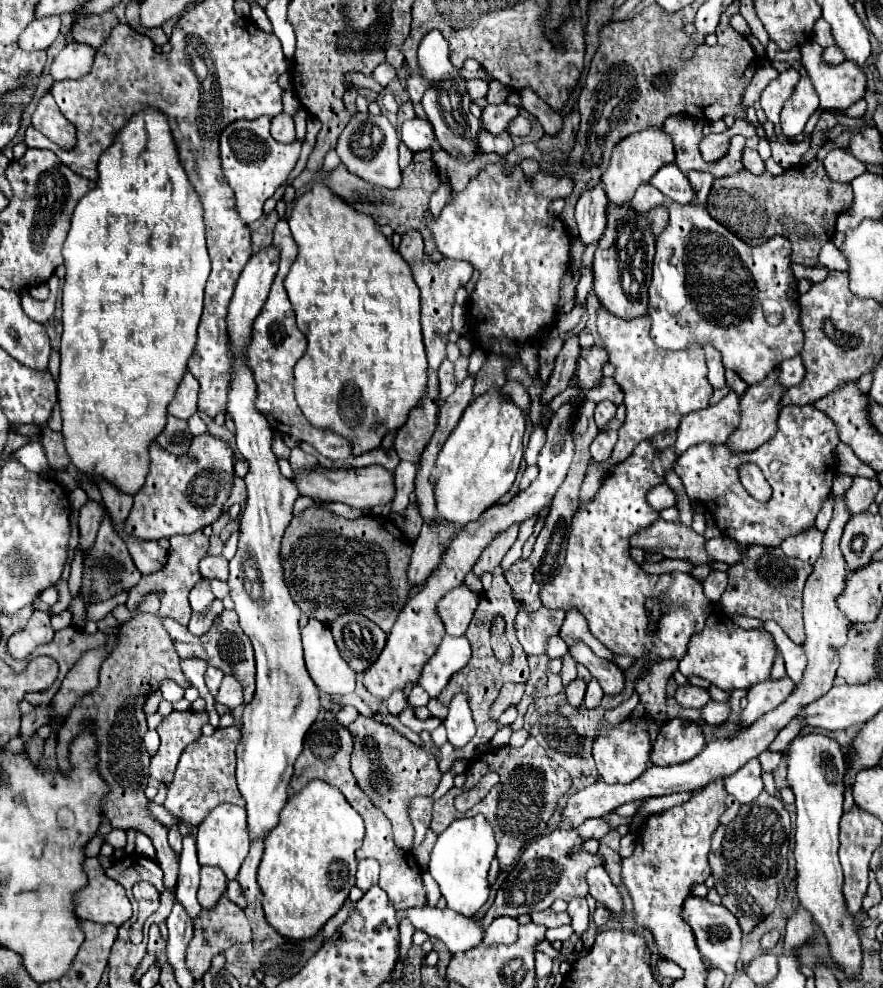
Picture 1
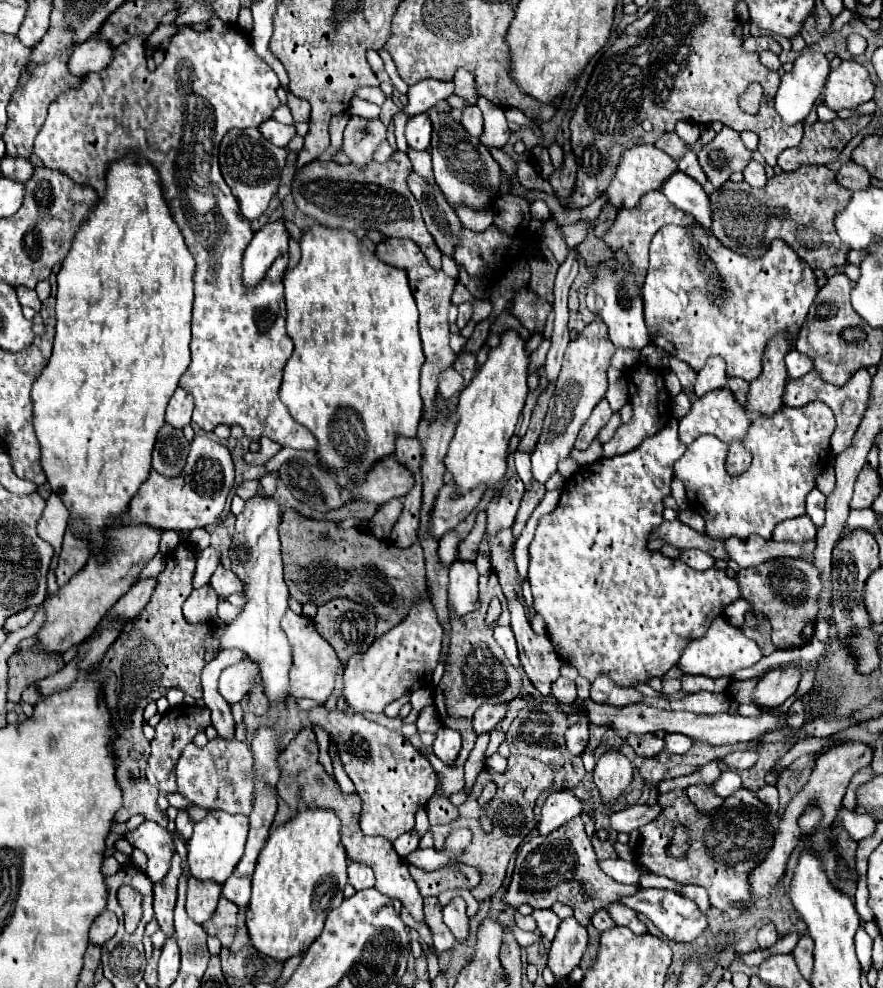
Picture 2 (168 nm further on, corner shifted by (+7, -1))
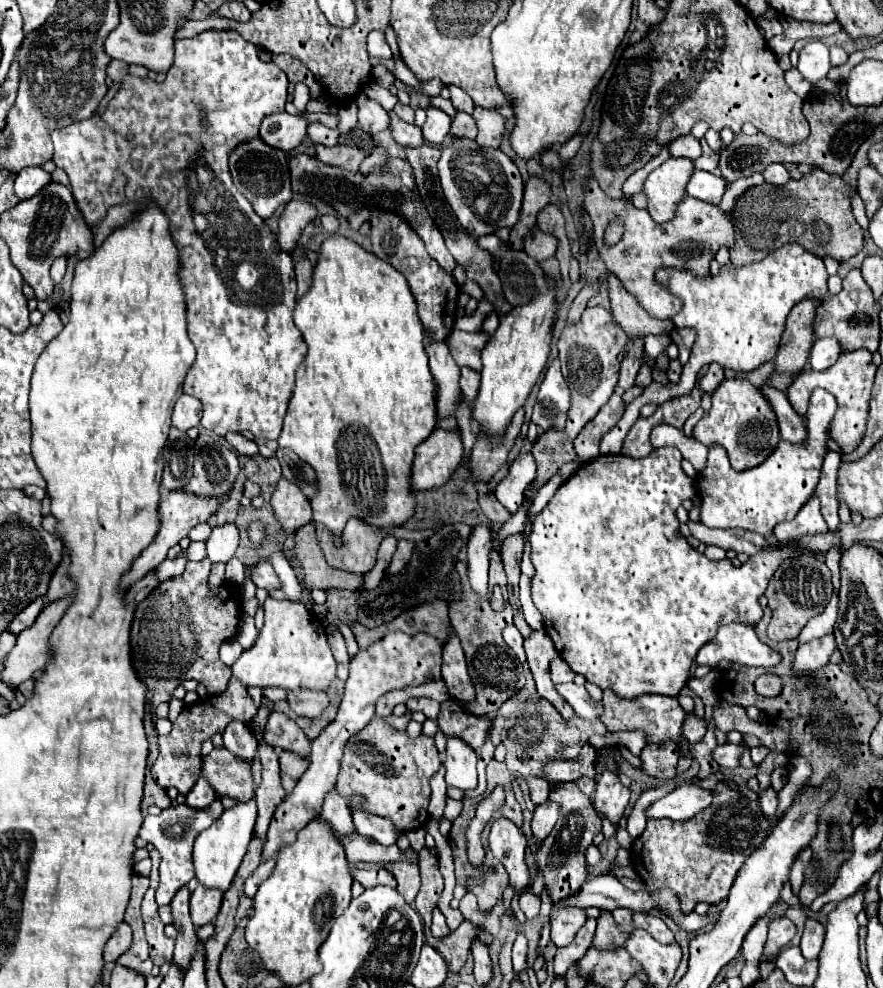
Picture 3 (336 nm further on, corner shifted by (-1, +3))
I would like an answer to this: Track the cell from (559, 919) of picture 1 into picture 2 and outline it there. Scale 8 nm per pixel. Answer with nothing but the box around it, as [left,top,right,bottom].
[532,909,560,941]

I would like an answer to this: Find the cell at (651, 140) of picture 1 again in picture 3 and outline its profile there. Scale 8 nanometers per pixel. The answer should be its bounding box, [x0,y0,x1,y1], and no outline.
[644,157,694,223]

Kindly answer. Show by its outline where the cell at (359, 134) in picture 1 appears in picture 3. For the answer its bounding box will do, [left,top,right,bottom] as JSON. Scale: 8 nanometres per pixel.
[356,93,390,135]

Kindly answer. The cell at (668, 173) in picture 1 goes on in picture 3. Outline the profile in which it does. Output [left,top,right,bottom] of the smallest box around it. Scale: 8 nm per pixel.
[686,169,726,205]

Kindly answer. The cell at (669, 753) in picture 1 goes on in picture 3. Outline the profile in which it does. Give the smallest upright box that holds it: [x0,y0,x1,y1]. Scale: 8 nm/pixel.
[682,717,706,745]

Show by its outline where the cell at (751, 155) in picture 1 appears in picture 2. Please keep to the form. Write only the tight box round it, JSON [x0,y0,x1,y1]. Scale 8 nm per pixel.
[744,159,768,187]

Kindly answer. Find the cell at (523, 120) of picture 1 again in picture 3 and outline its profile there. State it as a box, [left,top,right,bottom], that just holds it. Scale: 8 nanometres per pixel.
[472,107,506,147]

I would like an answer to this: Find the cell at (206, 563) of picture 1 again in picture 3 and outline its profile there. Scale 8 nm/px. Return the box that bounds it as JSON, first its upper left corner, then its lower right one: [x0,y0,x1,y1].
[252,561,280,591]

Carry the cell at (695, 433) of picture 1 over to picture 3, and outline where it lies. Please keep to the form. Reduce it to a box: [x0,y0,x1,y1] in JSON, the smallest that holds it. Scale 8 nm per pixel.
[692,379,780,471]

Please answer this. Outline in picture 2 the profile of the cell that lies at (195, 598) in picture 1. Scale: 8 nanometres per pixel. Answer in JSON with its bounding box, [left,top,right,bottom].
[194,547,220,587]

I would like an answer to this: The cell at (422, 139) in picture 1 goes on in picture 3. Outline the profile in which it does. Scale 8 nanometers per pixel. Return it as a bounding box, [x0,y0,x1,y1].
[422,107,452,145]

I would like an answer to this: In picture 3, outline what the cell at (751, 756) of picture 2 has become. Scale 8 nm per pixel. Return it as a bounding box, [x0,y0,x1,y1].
[712,745,742,769]

